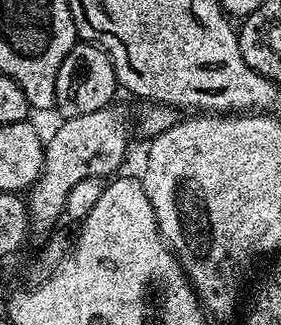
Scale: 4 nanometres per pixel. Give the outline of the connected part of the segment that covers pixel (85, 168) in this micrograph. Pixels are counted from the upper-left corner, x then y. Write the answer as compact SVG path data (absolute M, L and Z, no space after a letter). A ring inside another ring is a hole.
M107 106L96 110L92 114L84 114L76 118L65 118L62 125L55 130L45 141L44 162L42 163L42 173L38 175L38 181L28 190L28 211L31 221L38 224L45 230L50 230L59 223L58 219L63 219L66 211L66 199L68 190L76 186L76 182L84 182L84 178L110 178L119 171L118 167L126 160L126 147L130 144L130 128L132 132L132 120L126 117L126 112L122 108Z

